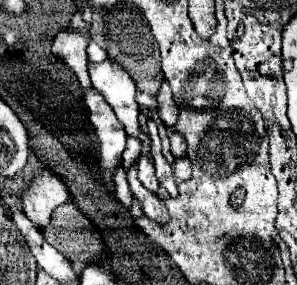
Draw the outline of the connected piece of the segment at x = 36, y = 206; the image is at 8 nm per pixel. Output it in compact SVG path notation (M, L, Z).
M35 172L31 186L23 192L23 212L25 216L39 228L45 230L49 220L51 220L51 212L65 204L69 200L69 192L63 184L63 180L49 172Z

